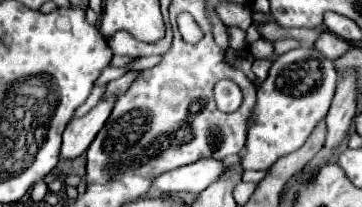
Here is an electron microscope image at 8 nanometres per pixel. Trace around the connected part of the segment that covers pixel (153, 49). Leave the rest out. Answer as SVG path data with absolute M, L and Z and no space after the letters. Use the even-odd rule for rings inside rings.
M166 25L166 35L156 43L134 41L134 37L128 31L116 31L112 37L108 37L108 45L114 51L114 55L126 55L126 57L164 55L172 45L172 31L170 25Z

